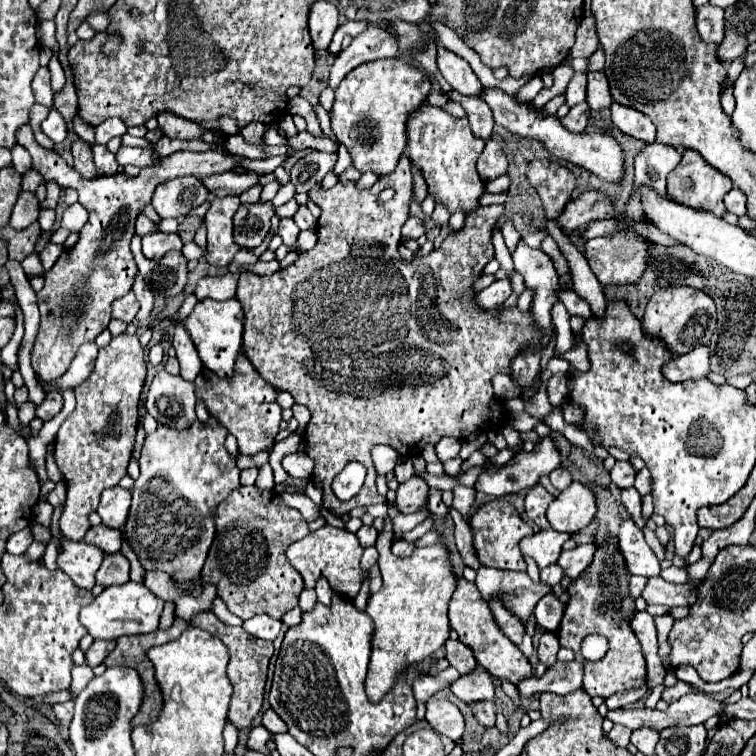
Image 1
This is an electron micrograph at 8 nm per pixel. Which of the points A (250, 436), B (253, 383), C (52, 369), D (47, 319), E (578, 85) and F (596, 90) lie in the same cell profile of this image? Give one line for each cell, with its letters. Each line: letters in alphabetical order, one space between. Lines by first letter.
A B
C D
E
F

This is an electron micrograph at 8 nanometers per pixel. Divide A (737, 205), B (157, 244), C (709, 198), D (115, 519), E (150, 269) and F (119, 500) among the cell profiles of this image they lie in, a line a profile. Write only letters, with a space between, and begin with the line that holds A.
A
B
C
D F
E

